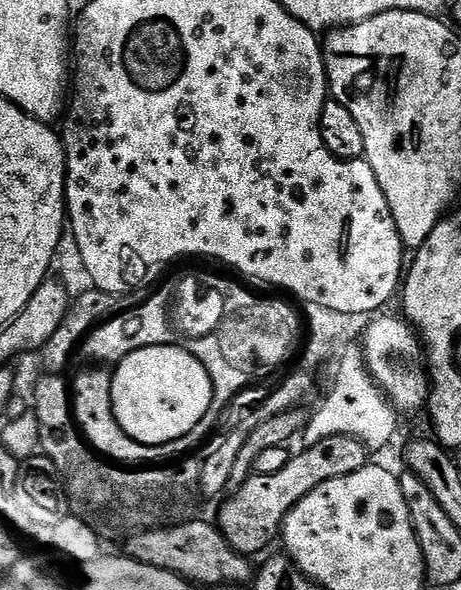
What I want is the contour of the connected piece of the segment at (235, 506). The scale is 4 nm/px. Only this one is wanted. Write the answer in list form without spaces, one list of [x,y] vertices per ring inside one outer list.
[[[334,435],[333,438],[324,439],[301,452],[297,457],[296,454],[289,456],[286,467],[282,467],[282,471],[274,475],[256,473],[249,477],[221,507],[218,528],[230,547],[245,555],[262,552],[275,537],[277,540],[281,536],[286,515],[298,502],[306,499],[306,495],[314,491],[314,487],[342,475],[362,471],[370,464],[370,452],[363,442],[346,435]]]

